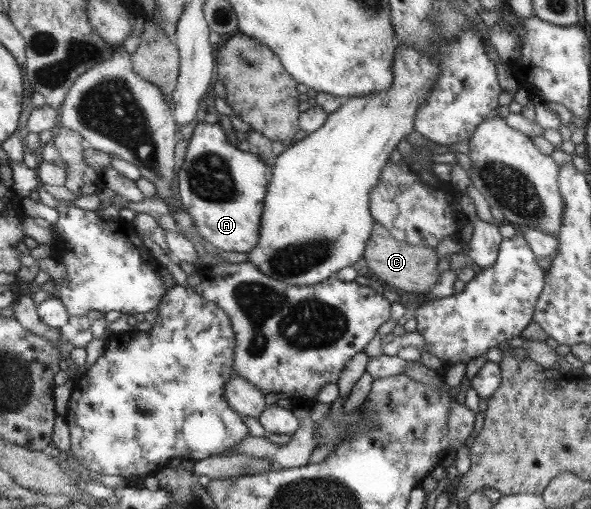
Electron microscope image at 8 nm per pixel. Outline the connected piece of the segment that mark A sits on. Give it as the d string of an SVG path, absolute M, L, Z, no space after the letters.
M199 120L193 128L188 143L182 147L183 163L178 171L178 194L181 208L189 215L197 234L208 244L225 252L247 254L260 240L261 214L264 212L266 178L264 163L248 152L240 152L226 142L226 136L218 123Z

